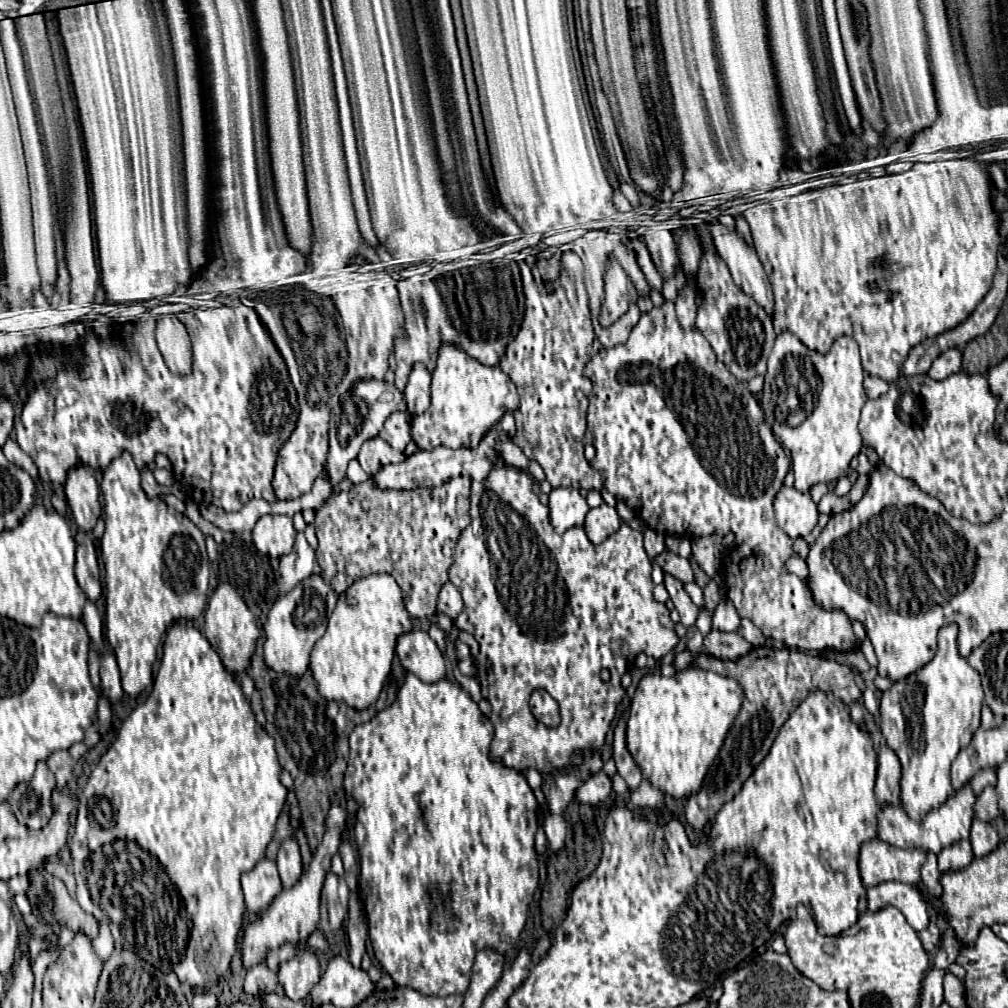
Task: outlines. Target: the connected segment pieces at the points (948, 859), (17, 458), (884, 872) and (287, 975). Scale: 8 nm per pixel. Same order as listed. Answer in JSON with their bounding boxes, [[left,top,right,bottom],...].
[[939,838,973,872],[3,438,38,482],[859,838,923,886],[279,950,321,1000]]

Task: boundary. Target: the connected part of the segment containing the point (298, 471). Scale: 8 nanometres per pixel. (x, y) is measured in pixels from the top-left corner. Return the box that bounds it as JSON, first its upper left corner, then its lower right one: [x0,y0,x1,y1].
[273,390,331,500]

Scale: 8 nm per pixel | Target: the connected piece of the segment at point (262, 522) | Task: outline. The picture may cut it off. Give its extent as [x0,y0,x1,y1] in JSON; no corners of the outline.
[253,516,295,558]

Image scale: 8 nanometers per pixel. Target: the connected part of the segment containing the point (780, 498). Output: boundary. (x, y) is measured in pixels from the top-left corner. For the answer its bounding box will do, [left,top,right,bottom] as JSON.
[775,486,819,538]

